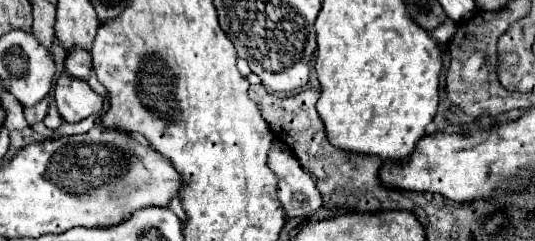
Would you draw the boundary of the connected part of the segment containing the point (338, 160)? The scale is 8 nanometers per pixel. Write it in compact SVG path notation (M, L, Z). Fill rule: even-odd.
M251 85L249 96L257 103L263 119L269 123L273 135L283 141L287 147L293 149L293 155L299 159L301 167L307 169L317 179L317 189L323 197L325 209L335 207L351 207L351 211L381 211L381 209L413 209L413 201L399 191L391 191L379 185L377 169L383 165L381 159L369 157L369 155L351 155L341 149L335 151L335 147L325 141L325 125L321 117L317 115L315 103L319 99L319 93L315 89L307 89L303 93L291 95L291 97L275 97L267 93L263 86ZM367 195L375 195L367 199Z

